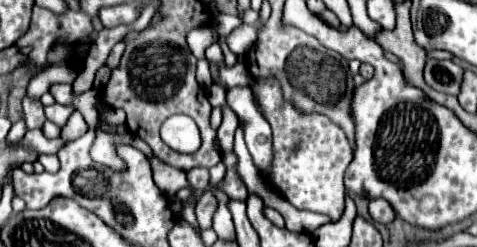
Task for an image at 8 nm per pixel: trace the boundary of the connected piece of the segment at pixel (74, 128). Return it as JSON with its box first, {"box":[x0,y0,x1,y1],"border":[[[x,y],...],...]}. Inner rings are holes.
{"box":[61,112,88,142],"border":[[[74,112],[68,120],[68,124],[61,129],[61,138],[64,142],[70,142],[70,140],[76,140],[80,138],[84,132],[88,130],[88,124],[84,122],[82,114],[80,112]]]}

